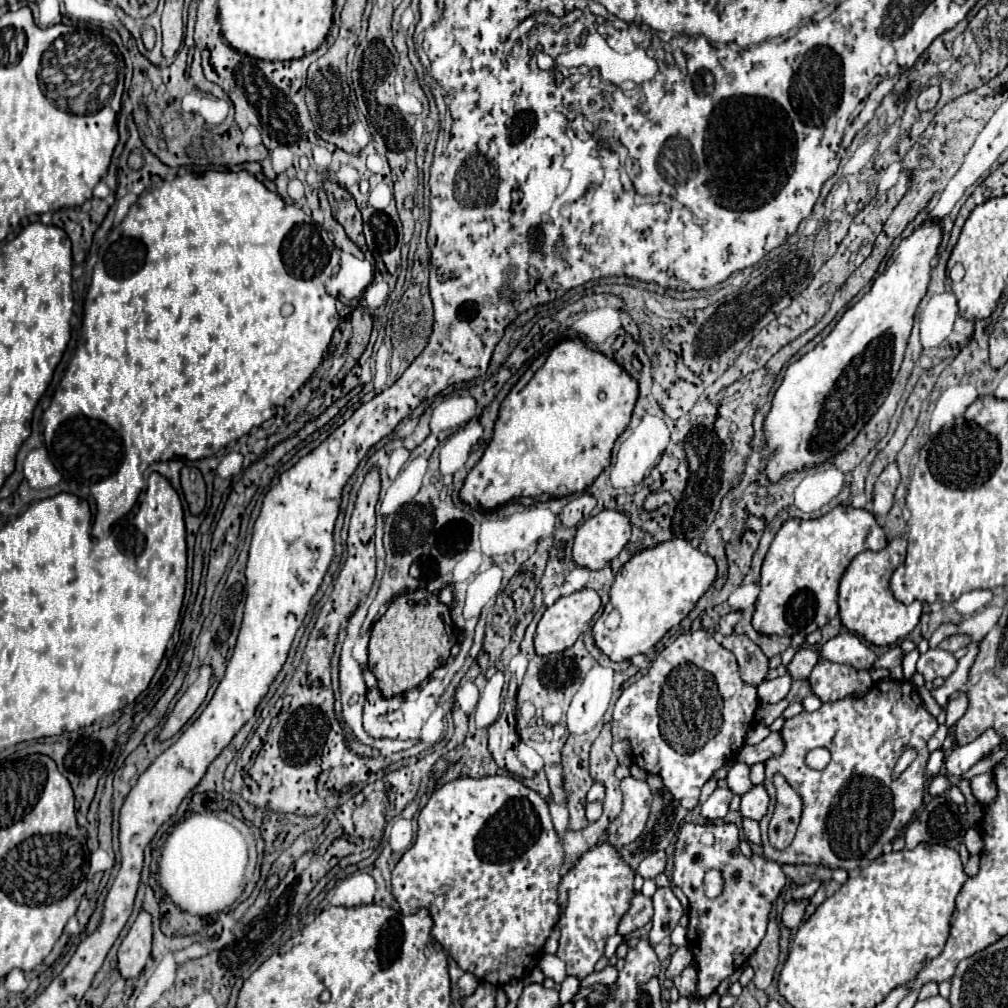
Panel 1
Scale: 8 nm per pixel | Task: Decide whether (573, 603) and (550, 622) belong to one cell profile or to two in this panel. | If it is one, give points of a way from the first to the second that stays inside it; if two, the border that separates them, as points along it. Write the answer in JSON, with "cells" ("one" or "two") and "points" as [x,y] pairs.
{"cells":"one","points":[[571,614]]}

